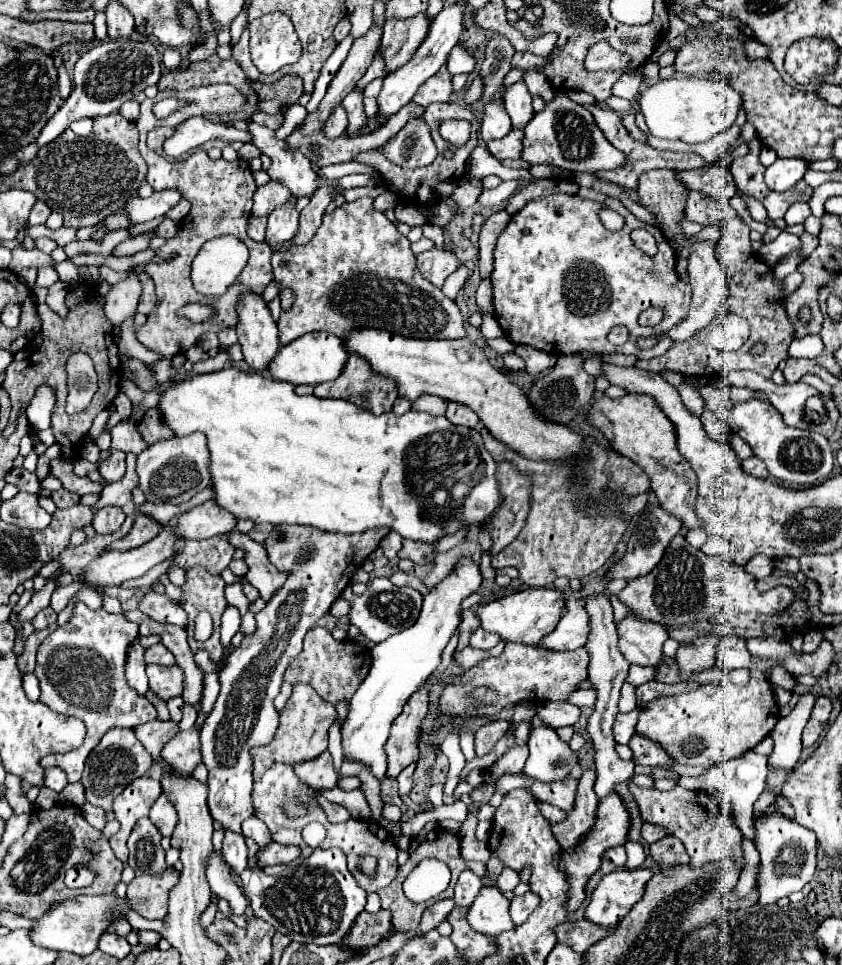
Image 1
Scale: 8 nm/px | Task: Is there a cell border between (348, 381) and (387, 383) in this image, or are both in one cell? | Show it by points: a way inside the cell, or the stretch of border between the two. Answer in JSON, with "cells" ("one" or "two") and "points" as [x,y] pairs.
{"cells":"one","points":[[367,384]]}

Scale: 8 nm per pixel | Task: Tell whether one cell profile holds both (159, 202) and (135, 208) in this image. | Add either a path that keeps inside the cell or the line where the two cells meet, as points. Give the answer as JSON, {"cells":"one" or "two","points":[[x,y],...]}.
{"cells":"one","points":[[147,209]]}

